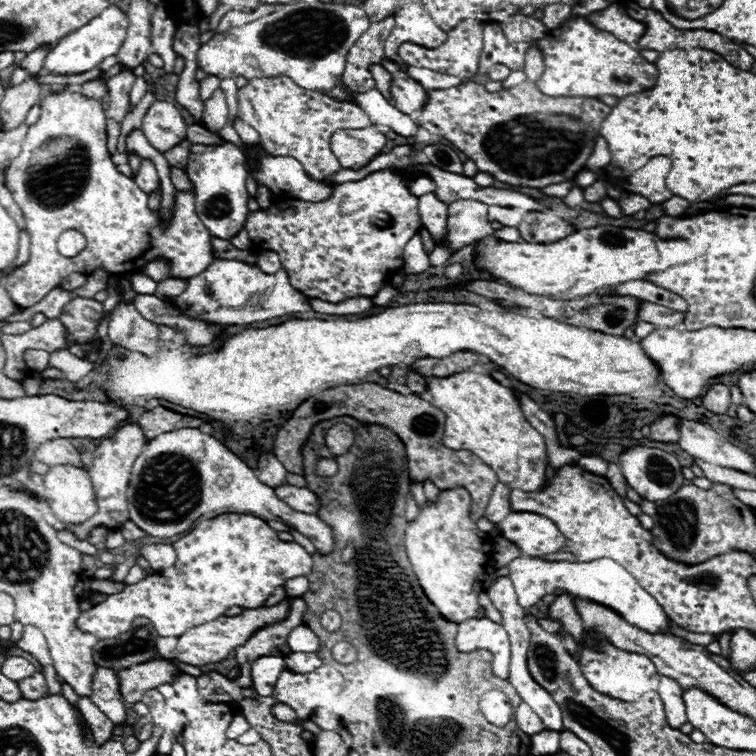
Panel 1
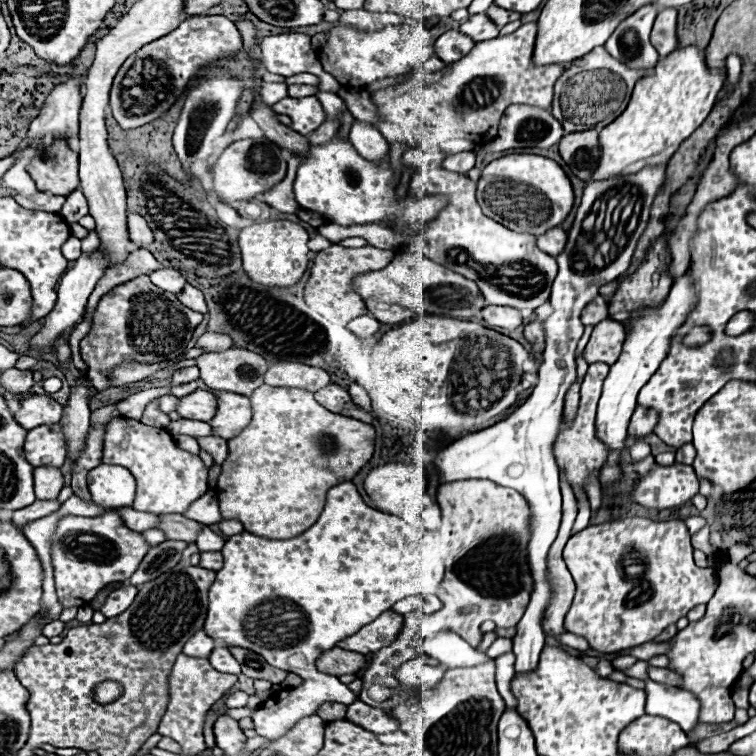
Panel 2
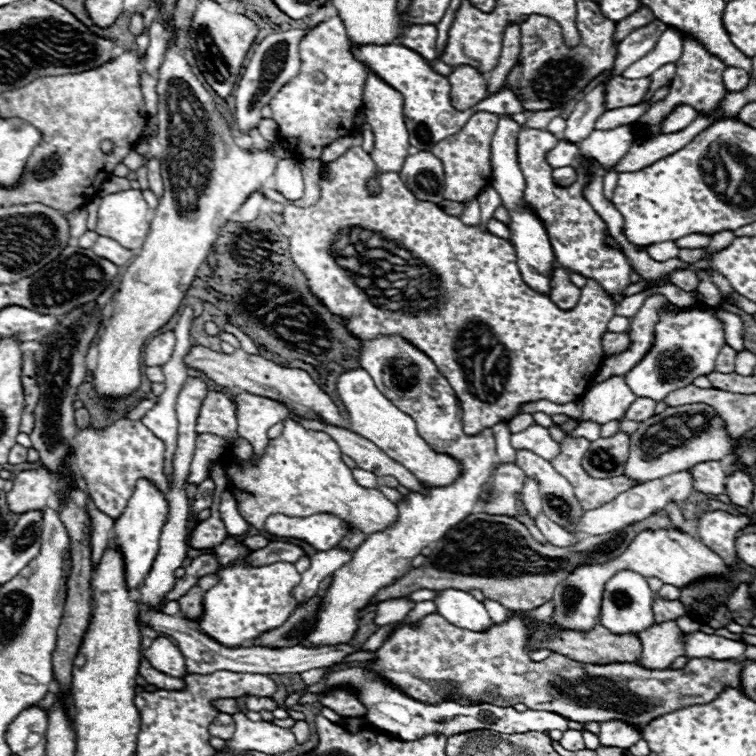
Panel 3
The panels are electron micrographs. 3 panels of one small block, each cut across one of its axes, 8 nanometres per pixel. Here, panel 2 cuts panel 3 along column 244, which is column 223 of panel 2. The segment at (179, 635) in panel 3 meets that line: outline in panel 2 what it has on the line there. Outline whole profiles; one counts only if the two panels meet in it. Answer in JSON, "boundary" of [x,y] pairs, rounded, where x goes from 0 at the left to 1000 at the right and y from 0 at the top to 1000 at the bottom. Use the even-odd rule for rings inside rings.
{"boundary":[[[288,854],[283,857],[283,862],[278,865],[278,878],[288,886],[288,889],[296,889],[296,892],[317,892],[317,878],[310,873],[310,868],[302,862],[302,857],[296,854]]]}

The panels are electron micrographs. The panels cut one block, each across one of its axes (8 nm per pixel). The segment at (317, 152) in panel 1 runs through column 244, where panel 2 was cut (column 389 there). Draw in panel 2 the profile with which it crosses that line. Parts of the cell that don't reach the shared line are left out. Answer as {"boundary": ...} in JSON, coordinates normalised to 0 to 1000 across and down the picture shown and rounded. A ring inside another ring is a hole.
{"boundary":[[[709,29],[690,32],[672,48],[630,56],[611,79],[585,93],[561,95],[553,90],[526,111],[492,122],[489,130],[500,143],[503,159],[529,164],[540,193],[573,205],[571,217],[585,222],[593,206],[616,198],[616,185],[630,185],[632,193],[653,185],[659,161],[675,138],[728,143],[733,108],[754,85],[704,85],[709,34]]]}

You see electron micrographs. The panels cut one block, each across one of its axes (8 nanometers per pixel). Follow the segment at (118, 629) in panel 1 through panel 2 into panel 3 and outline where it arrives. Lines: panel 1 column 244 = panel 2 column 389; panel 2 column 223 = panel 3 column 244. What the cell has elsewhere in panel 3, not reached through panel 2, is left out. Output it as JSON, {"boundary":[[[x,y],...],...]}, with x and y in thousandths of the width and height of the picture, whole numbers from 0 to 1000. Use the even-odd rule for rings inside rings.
{"boundary":[[[302,709],[294,720],[288,720],[288,722],[283,725],[283,733],[288,735],[288,741],[291,741],[294,746],[304,746],[304,743],[312,741],[315,735],[328,733],[328,728],[325,728],[317,717],[312,717],[307,709]],[[362,743],[344,751],[310,749],[296,751],[288,762],[291,772],[270,786],[270,815],[262,823],[262,831],[302,857],[317,854],[325,847],[341,844],[347,836],[368,831],[392,804],[384,783],[397,770],[397,759],[384,743]]]}

